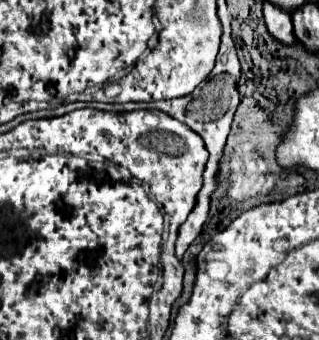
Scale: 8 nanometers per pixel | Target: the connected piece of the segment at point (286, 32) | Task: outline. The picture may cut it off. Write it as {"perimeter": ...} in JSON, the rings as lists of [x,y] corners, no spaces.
{"perimeter":[[[264,1],[264,19],[266,19],[266,27],[268,33],[272,33],[272,37],[276,37],[276,41],[284,43],[284,45],[296,45],[296,35],[292,29],[292,19],[288,13],[280,13],[280,9],[272,7],[272,3]]]}

